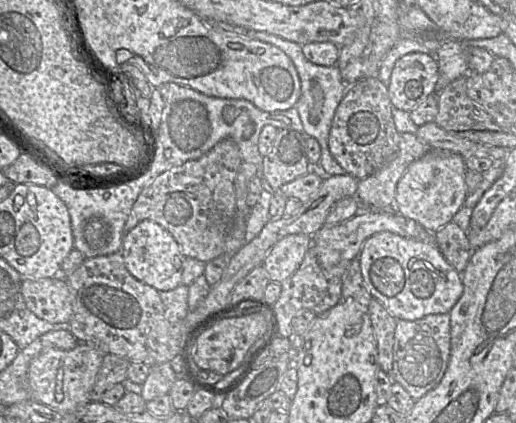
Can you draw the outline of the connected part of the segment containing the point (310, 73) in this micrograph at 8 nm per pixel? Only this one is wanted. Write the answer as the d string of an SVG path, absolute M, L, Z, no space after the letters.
M257 31L255 40L274 45L281 49L293 62L301 81L301 93L295 108L303 124L304 132L314 137L321 147L319 166L327 175L348 175L347 172L333 158L329 148L329 132L335 111L343 99L348 84L342 78L341 70L335 66L321 66L307 60L302 51L302 45L286 40L274 34Z

